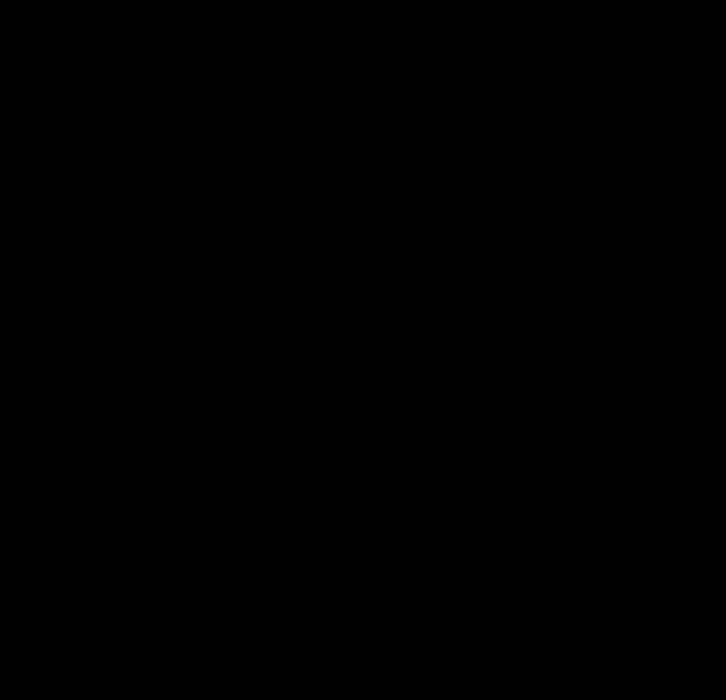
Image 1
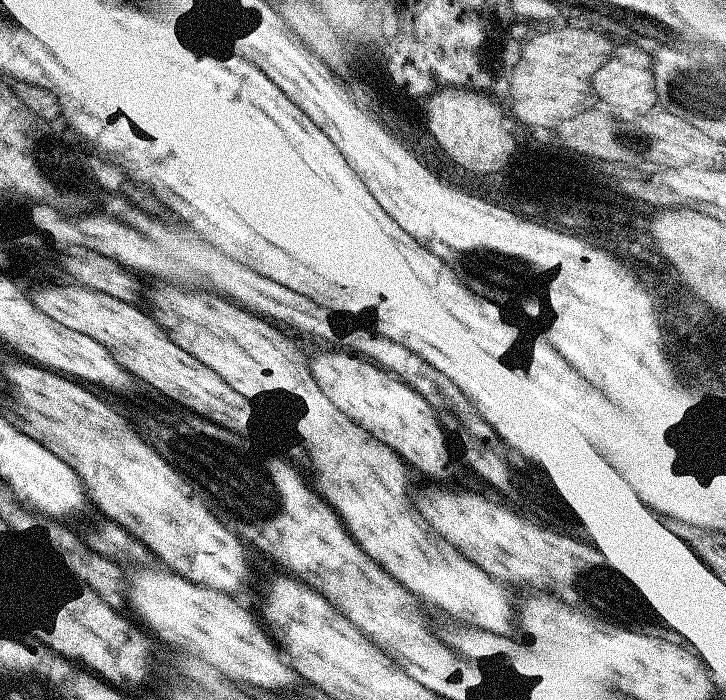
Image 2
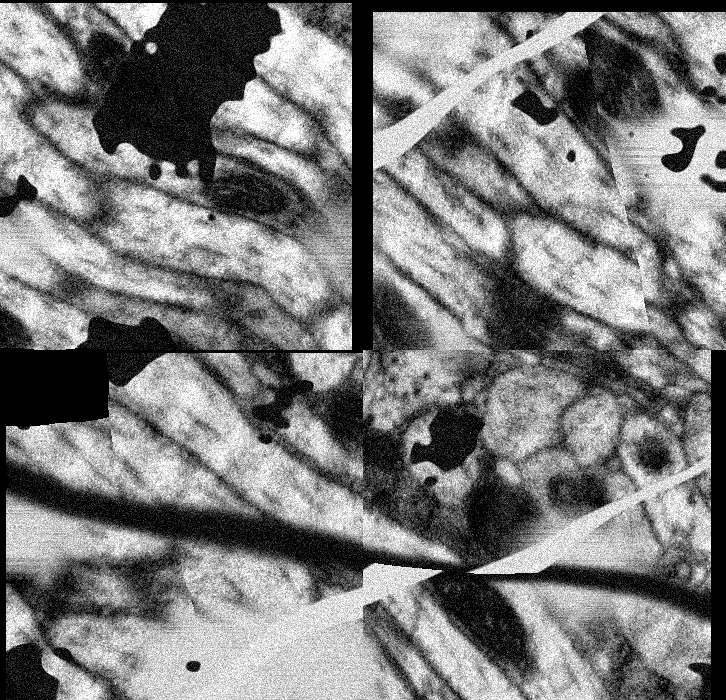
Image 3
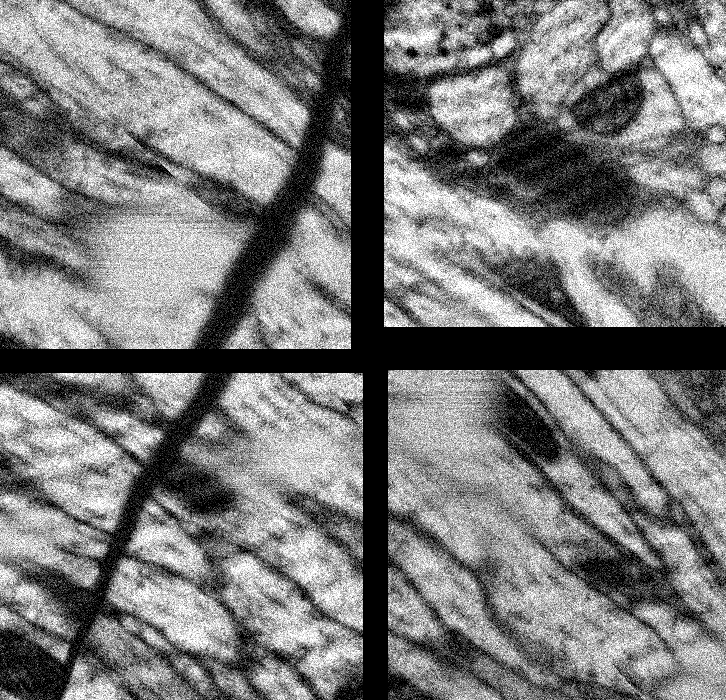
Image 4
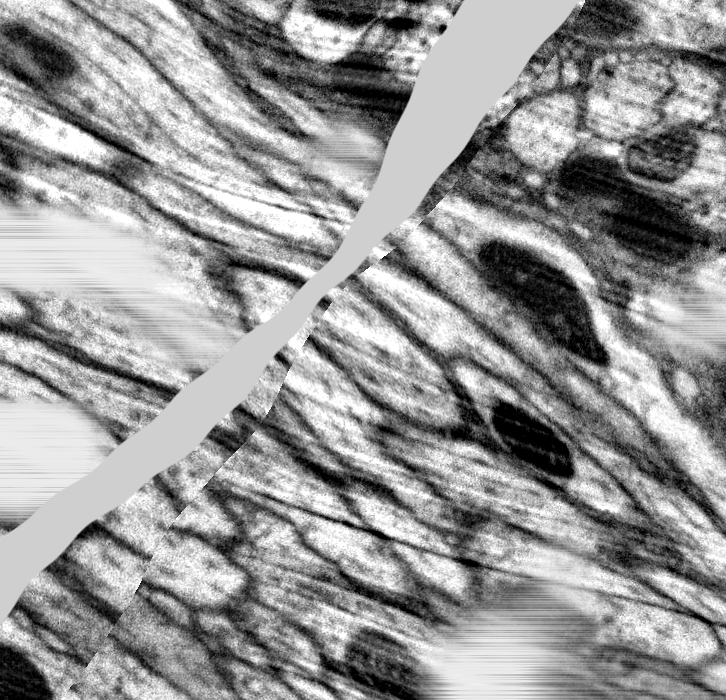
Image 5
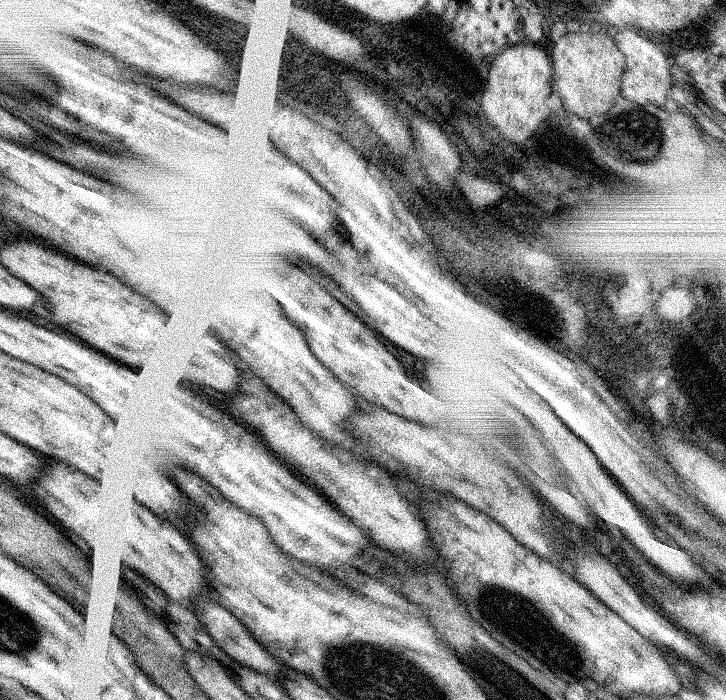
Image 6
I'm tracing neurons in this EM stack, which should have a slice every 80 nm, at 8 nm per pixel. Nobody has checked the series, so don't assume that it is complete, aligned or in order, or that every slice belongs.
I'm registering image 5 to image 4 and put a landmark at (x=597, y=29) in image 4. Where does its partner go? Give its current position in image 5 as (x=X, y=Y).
(x=653, y=92)

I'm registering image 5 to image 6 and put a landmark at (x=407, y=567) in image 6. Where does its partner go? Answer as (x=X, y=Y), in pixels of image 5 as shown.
(x=406, y=561)

